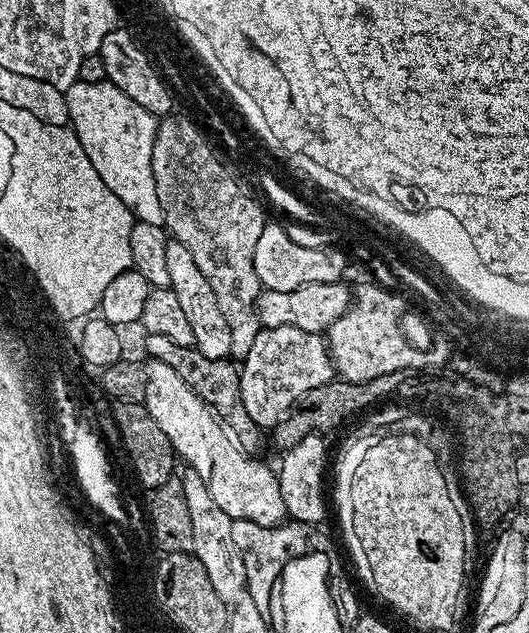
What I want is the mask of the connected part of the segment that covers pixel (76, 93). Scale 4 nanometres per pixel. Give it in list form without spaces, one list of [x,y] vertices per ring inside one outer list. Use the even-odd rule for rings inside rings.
[[[109,81],[98,84],[77,82],[65,88],[65,93],[69,126],[80,145],[84,145],[88,161],[92,161],[96,173],[100,173],[100,181],[124,201],[137,222],[163,225],[164,209],[156,194],[156,177],[152,177],[152,145],[156,141],[159,116],[148,113],[144,105],[136,105],[128,93]]]

